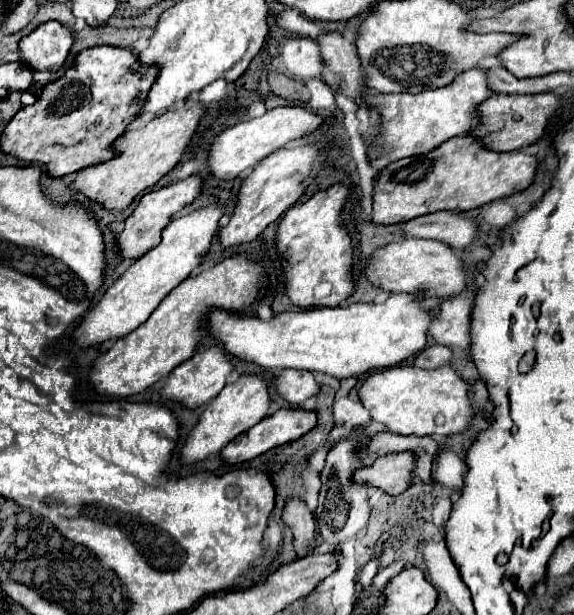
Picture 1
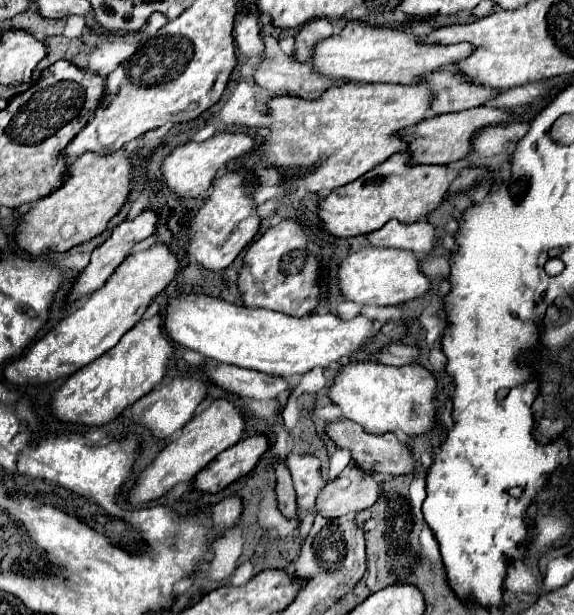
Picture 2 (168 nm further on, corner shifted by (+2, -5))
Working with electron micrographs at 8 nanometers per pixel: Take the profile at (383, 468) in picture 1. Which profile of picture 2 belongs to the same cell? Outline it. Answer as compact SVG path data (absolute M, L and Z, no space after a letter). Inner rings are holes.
M350 463L336 479L320 491L314 511L328 519L338 519L348 513L358 513L370 503L376 503L380 483L368 473Z

